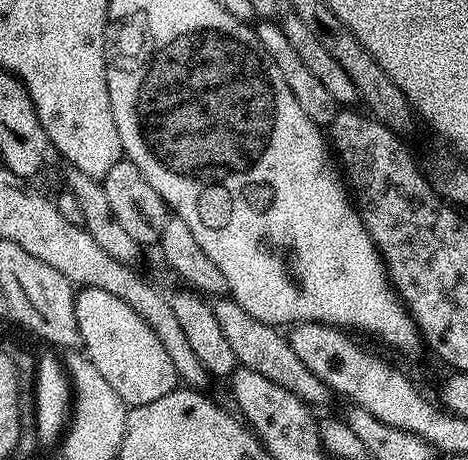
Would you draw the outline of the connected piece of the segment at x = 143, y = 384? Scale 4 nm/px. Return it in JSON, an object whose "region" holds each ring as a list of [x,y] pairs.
{"region":[[[84,288],[76,295],[75,313],[85,355],[97,370],[101,370],[105,382],[117,390],[124,404],[134,406],[157,402],[157,398],[165,398],[165,394],[175,391],[174,366],[160,339],[124,300],[105,290]]]}

